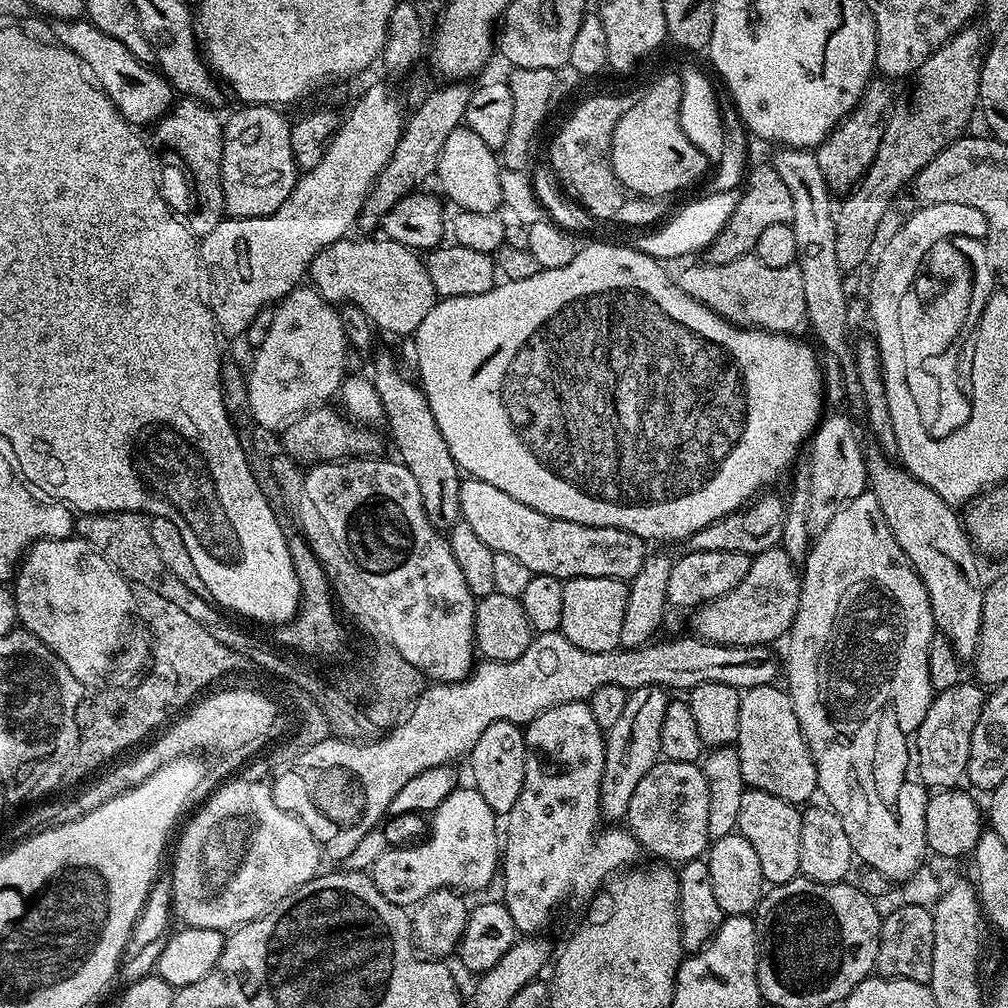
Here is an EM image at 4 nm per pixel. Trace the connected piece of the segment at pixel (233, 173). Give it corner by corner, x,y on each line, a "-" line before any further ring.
250,104
227,117
220,177
229,217
269,216
286,202
298,179
298,165
291,146
292,124
279,107

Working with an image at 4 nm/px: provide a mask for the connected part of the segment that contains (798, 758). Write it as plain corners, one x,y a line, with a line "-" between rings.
767,684
741,691
738,738
734,747
748,788
757,788
797,806
807,805
812,800
811,796
817,795
812,751
800,732
792,699
783,687

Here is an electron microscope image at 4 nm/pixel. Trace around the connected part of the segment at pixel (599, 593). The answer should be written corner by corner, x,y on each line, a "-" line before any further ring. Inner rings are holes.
576,576
573,580
565,580
560,631
570,643
587,652
619,648
627,597
628,584
623,580
601,576

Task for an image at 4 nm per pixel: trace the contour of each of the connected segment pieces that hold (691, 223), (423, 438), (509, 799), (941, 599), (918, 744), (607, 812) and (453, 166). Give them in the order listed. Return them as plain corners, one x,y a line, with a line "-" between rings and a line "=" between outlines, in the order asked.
739,191
708,192
686,205
676,214
675,212
659,226
653,228
640,228
626,226
613,219
599,220
594,224
594,236
599,243
622,246
623,248
636,249
640,253
659,260
666,258
678,258
694,252
699,253
717,237
722,226
730,218
737,205
=
388,352
377,358
376,365
370,372
370,379
381,398
384,418
392,431
392,440
396,443
395,455
414,474
430,525
439,532
451,532
452,527
462,519
462,473
450,454
450,446
446,446
446,438
442,438
442,430
438,430
434,410
430,408
423,388
413,377
411,380
404,376
403,370
396,365
395,358
=
494,722
482,730
478,742
470,753
472,780
475,790
486,798
486,806
497,814
507,814
522,794
522,782
526,774
526,742
524,728
514,722
=
879,446
864,448
864,461
868,471
868,488
878,498
878,506
906,558
912,563
912,568
926,586
926,594
930,598
930,610
934,614
937,629
954,646
954,654
962,662
968,662
975,657
978,646
978,634
982,626
982,598
984,597
985,581
980,581
980,568
976,565
977,549
968,535
961,513
953,505
946,503
930,486
918,482
889,453
=
961,682
950,686
950,690
942,690
935,693
930,702
930,706
926,710
926,718
922,718
922,722
918,726
914,737
914,772
917,772
919,783
923,784
928,790
952,790
957,787
959,780
965,779
968,770
968,759
970,758
970,750
966,746
966,742
972,739
972,731
978,722
978,718
984,709
986,692
979,683
=
646,686
633,688
628,693
626,710
622,718
607,729
604,742
604,769
600,783
600,814
605,821
620,822
625,819
630,798
638,782
661,759
660,731
662,718
666,718
666,706
670,696
665,689
=
461,126
446,138
446,146
442,146
442,154
438,158
435,179
440,179
439,191
449,196
457,205
457,209
465,212
495,212
503,205
501,161
497,153
474,130

